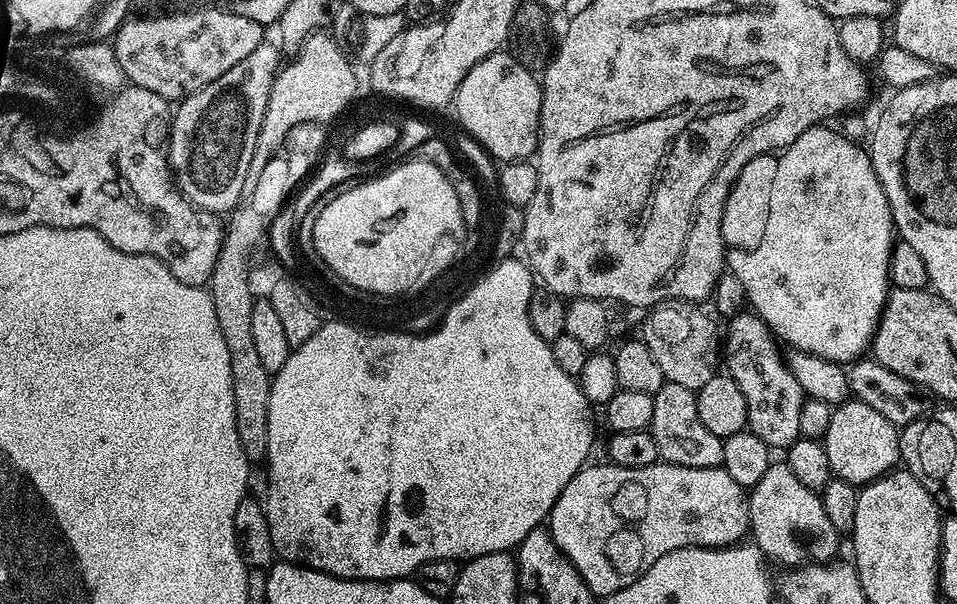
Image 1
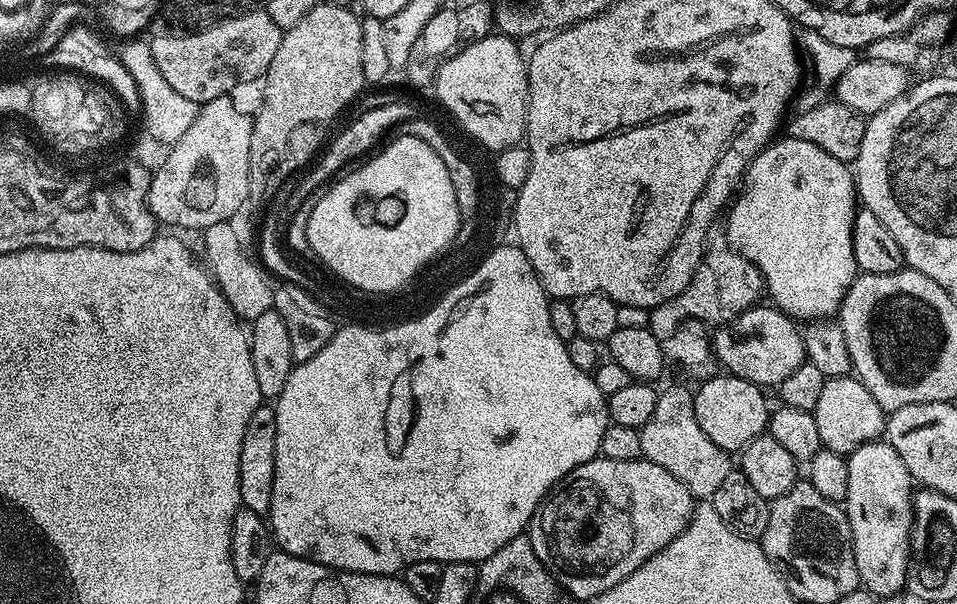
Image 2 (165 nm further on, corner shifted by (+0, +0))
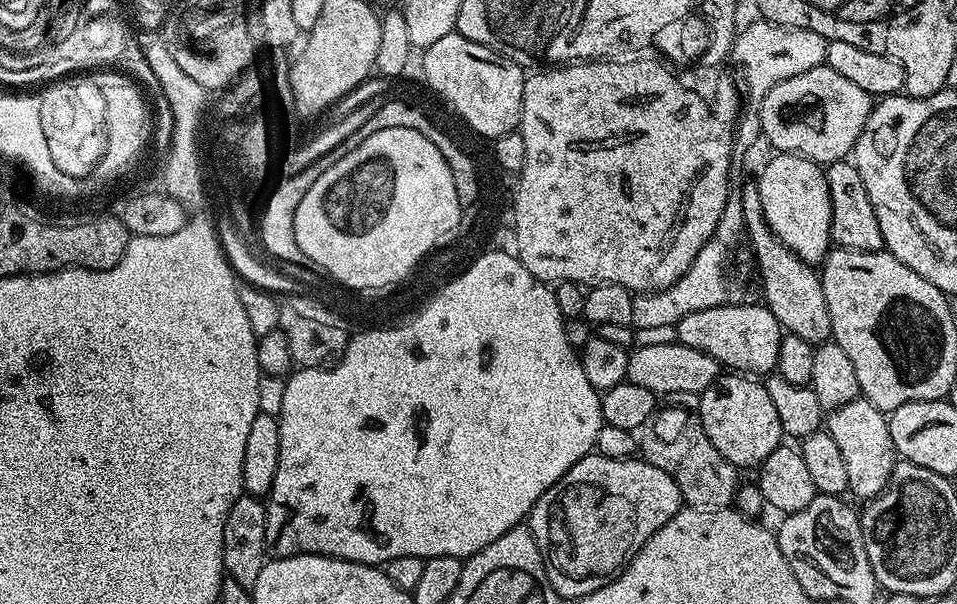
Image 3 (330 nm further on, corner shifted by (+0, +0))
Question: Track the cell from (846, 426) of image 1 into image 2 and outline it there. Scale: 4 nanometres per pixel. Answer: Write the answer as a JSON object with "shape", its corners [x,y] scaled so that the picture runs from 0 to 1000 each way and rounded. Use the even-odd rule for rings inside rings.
{"shape":[[[890,619],[862,627],[855,672],[847,685],[855,699],[858,737],[873,748],[891,748],[898,735],[918,728],[926,715],[925,682],[920,677],[917,666],[913,666],[913,652],[909,652],[903,634]]]}

